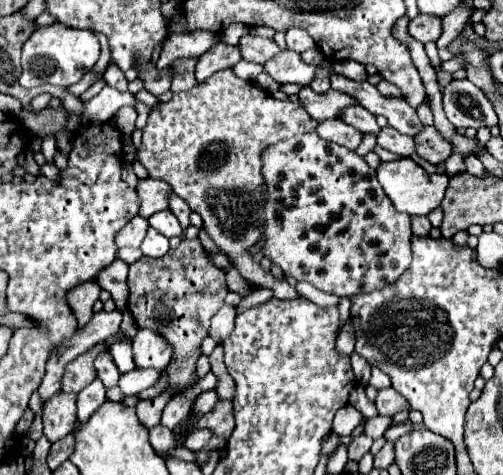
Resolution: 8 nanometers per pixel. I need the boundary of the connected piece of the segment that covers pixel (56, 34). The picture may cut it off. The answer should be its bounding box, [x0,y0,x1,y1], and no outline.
[20,24,100,88]

